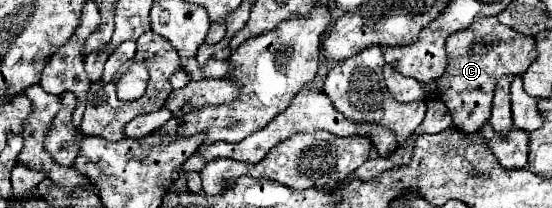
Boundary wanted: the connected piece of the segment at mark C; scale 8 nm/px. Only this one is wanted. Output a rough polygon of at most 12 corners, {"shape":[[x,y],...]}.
{"shape":[[496,18],[446,40],[438,82],[454,126],[488,122],[500,76],[524,74],[536,42]]}

